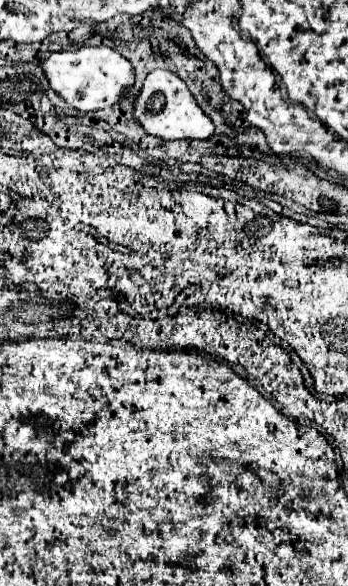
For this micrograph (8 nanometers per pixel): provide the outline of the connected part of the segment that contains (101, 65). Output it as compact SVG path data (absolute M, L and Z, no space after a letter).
M83 47L79 51L51 53L43 63L43 71L53 91L57 91L65 103L81 113L111 107L125 99L135 85L135 71L131 63L111 47Z

